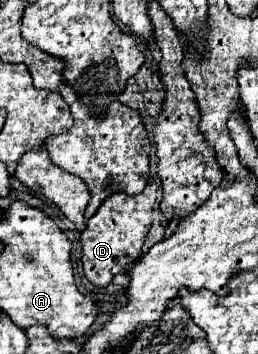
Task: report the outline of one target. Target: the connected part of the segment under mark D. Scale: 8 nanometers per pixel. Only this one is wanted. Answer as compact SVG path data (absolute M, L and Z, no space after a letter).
M146 185L140 195L130 197L128 193L110 195L90 217L82 233L82 265L84 275L96 287L106 287L114 275L126 271L142 255L142 243L152 225L152 211L156 205L156 185Z

